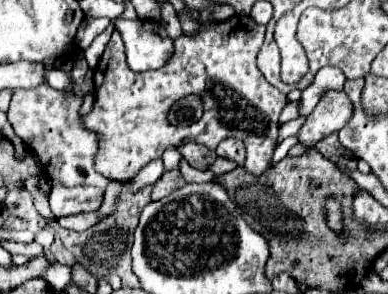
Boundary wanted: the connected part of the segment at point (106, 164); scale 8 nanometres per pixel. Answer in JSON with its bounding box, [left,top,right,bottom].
[82,17,286,183]

